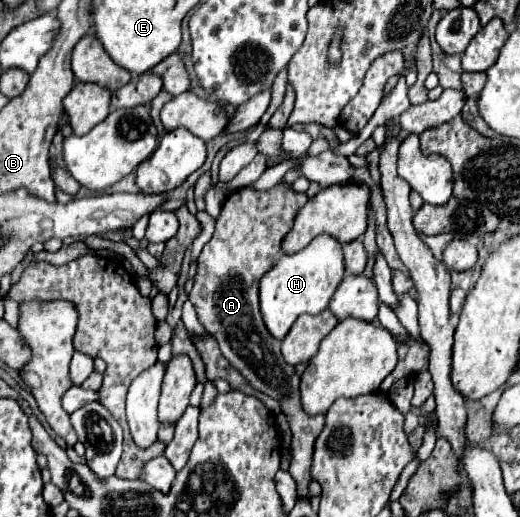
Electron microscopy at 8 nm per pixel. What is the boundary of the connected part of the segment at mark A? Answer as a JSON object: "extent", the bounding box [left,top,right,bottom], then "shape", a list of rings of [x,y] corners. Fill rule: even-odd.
{"extent":[189,181,325,497],"shape":[[[279,181],[267,191],[253,187],[235,189],[223,203],[221,215],[215,221],[215,233],[209,243],[203,247],[195,283],[189,293],[191,303],[195,305],[201,325],[211,333],[223,357],[249,381],[249,385],[273,399],[281,399],[283,413],[289,419],[293,431],[293,459],[289,473],[299,485],[299,497],[307,495],[307,485],[311,481],[311,457],[313,445],[325,427],[325,417],[309,417],[299,403],[299,375],[291,365],[281,357],[281,343],[269,335],[259,313],[259,279],[273,265],[275,255],[281,251],[281,241],[293,227],[297,211],[309,201],[307,193],[299,193],[291,183]]]}

